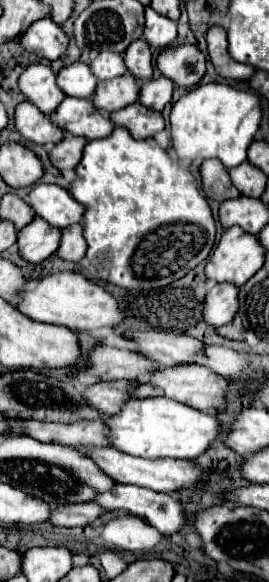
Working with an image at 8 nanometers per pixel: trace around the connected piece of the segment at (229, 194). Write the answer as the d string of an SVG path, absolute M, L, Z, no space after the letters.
M206 159L200 165L200 179L202 179L202 191L208 199L226 201L236 199L240 195L236 187L230 183L228 169L220 165L216 159Z

